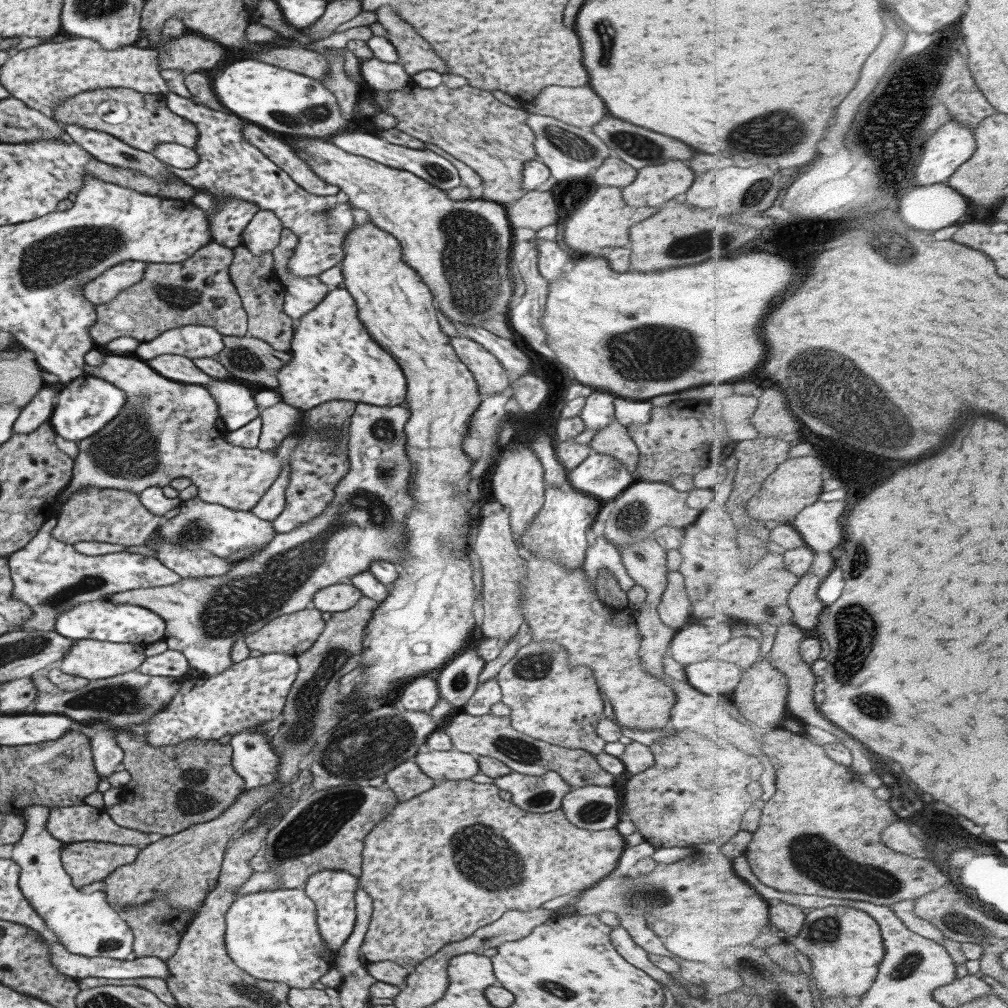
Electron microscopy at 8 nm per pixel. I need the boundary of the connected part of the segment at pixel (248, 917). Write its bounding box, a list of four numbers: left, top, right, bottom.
[225,887,337,988]

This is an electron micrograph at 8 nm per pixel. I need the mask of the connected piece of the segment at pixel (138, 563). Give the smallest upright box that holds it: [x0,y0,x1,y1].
[8,515,181,632]

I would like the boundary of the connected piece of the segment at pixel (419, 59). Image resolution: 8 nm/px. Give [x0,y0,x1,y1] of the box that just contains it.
[375,6,449,77]

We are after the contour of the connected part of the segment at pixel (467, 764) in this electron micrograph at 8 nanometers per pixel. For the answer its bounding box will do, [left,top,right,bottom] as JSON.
[412,748,479,783]

